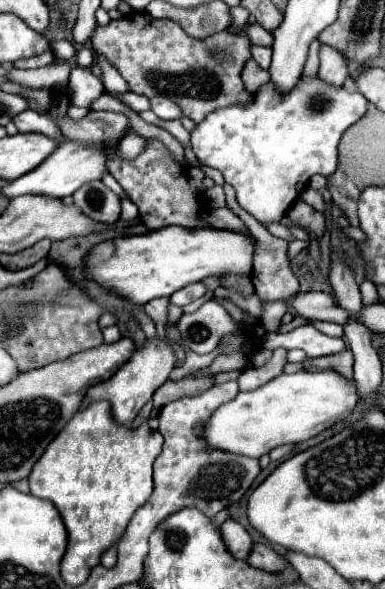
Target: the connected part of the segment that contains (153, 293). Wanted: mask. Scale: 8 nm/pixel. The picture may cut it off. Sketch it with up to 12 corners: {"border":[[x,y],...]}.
{"border":[[168,225],[100,243],[86,271],[132,303],[248,275],[254,237]]}

